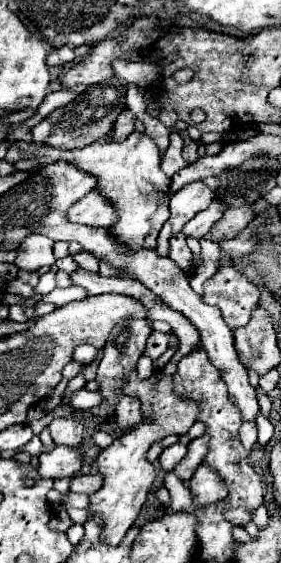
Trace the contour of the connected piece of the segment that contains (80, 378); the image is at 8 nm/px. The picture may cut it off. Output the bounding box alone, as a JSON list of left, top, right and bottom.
[62,366,86,404]

